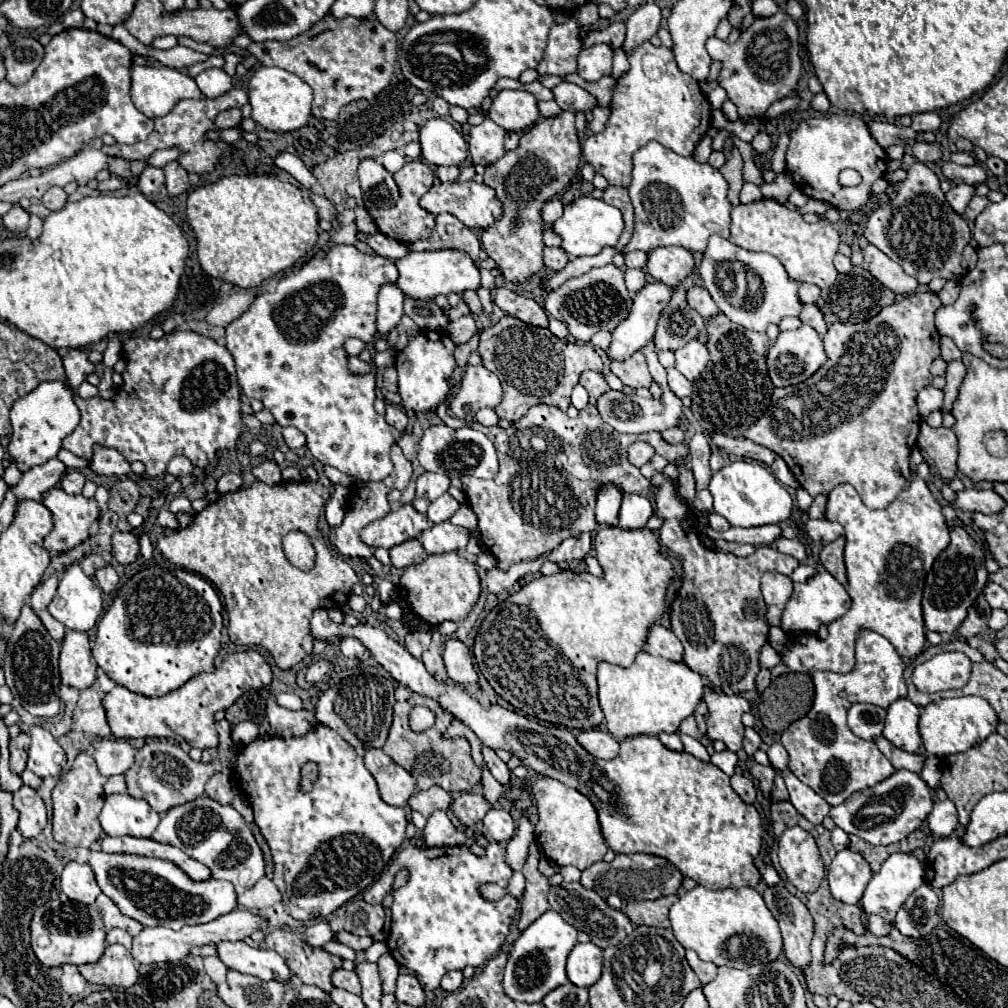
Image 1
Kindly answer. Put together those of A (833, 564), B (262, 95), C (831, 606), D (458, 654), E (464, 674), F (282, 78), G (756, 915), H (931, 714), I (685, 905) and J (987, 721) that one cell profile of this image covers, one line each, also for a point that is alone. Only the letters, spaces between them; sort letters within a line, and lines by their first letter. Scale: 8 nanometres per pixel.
A
B F
C
D E
G I
H J

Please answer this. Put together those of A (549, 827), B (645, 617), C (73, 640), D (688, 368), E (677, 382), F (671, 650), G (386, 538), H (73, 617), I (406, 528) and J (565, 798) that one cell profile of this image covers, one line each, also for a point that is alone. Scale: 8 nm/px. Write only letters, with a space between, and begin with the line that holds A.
A J
B
C
D
E
F
G I
H

